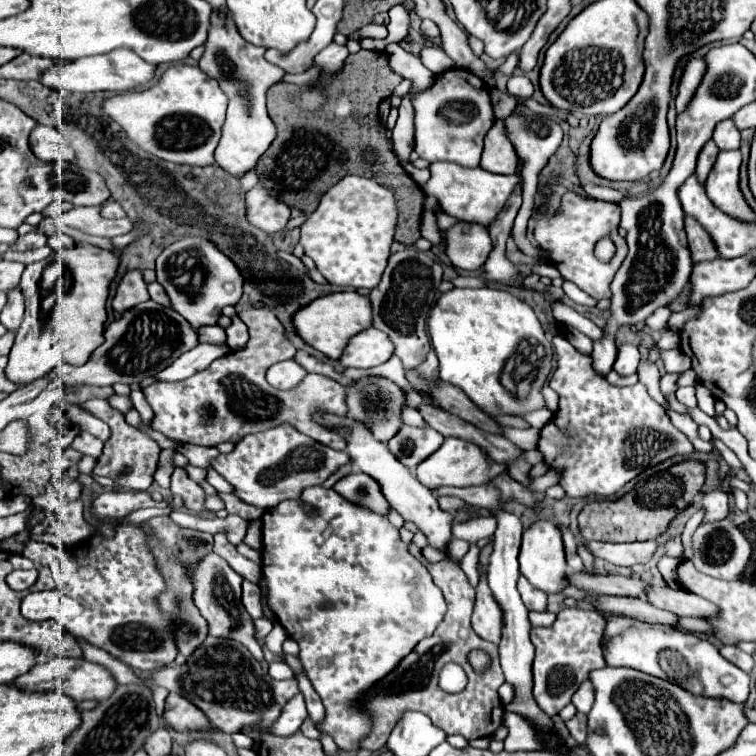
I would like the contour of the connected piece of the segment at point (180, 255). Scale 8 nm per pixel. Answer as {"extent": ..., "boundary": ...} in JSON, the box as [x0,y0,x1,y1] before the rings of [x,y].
{"extent":[157,237,243,333],"boundary":[[[183,237],[163,249],[157,257],[157,281],[171,299],[171,307],[183,315],[197,333],[203,325],[215,325],[225,305],[237,305],[243,295],[243,275],[213,241]]]}

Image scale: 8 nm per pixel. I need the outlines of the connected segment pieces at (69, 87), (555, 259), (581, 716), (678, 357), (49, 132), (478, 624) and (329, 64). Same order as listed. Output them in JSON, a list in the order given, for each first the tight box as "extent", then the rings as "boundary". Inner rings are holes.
[{"extent":[39,51,155,93],"boundary":[[[111,51],[109,55],[91,55],[91,57],[79,57],[75,61],[69,61],[65,65],[53,65],[51,69],[45,69],[39,77],[45,87],[57,89],[57,91],[81,91],[81,93],[93,93],[93,91],[129,91],[143,83],[147,83],[153,77],[155,65],[145,63],[133,51]]]},{"extent":[535,191,627,299],"boundary":[[[567,191],[561,197],[561,209],[557,215],[543,217],[537,221],[535,227],[535,239],[539,247],[547,249],[551,253],[551,263],[559,269],[563,279],[573,281],[579,289],[589,293],[593,299],[609,299],[609,283],[613,281],[613,275],[621,267],[625,255],[627,255],[627,243],[621,235],[617,235],[619,225],[619,207],[617,203],[607,203],[599,199],[587,199],[575,191]],[[603,235],[609,235],[613,243],[617,245],[617,253],[609,263],[601,263],[593,255],[593,245]]]},{"extent":[565,713,589,745],"boundary":[[[577,713],[577,715],[575,715],[573,719],[569,719],[565,725],[567,725],[571,737],[573,737],[579,745],[585,745],[587,735],[589,735],[589,729],[587,729],[587,715],[585,715],[585,713]]]},{"extent":[659,349,691,373],"boundary":[[[681,349],[659,351],[659,353],[661,353],[661,361],[663,361],[667,373],[683,373],[691,367],[689,357]]]},{"extent":[29,125,75,163],"boundary":[[[37,125],[31,131],[29,145],[35,157],[39,157],[41,161],[67,161],[67,163],[75,161],[73,147],[65,141],[65,137],[55,127]]]},{"extent":[471,577,501,645],"boundary":[[[481,577],[479,585],[477,585],[477,601],[475,601],[475,611],[473,611],[471,623],[479,637],[497,645],[499,637],[501,637],[501,609],[495,607],[495,611],[491,615],[491,597],[493,595],[487,587],[487,579]]]},{"extent":[315,43,349,75],"boundary":[[[331,43],[331,45],[327,45],[323,51],[317,53],[315,63],[321,65],[321,69],[323,69],[321,75],[329,75],[329,73],[337,71],[337,69],[343,65],[343,61],[347,59],[347,55],[349,55],[349,51],[347,51],[345,45]]]}]

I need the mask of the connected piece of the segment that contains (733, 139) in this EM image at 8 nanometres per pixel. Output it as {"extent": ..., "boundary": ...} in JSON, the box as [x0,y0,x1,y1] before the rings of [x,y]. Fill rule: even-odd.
{"extent":[713,119,739,151],"boundary":[[[731,119],[719,123],[713,131],[713,141],[717,143],[717,147],[721,151],[731,151],[731,149],[739,149],[739,131],[733,125]]]}

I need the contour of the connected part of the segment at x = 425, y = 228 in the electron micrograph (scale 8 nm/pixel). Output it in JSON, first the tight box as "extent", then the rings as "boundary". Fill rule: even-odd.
{"extent":[421,211,441,245],"boundary":[[[425,211],[425,213],[423,213],[423,221],[421,221],[421,235],[423,235],[425,239],[429,239],[433,245],[441,243],[441,231],[439,231],[439,229],[437,229],[437,225],[435,225],[435,215],[433,215],[433,213],[429,213],[429,211]]]}

